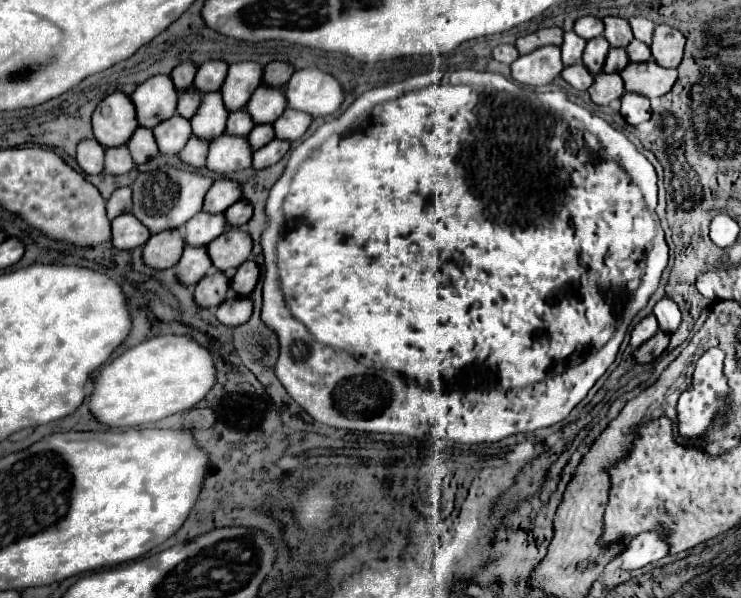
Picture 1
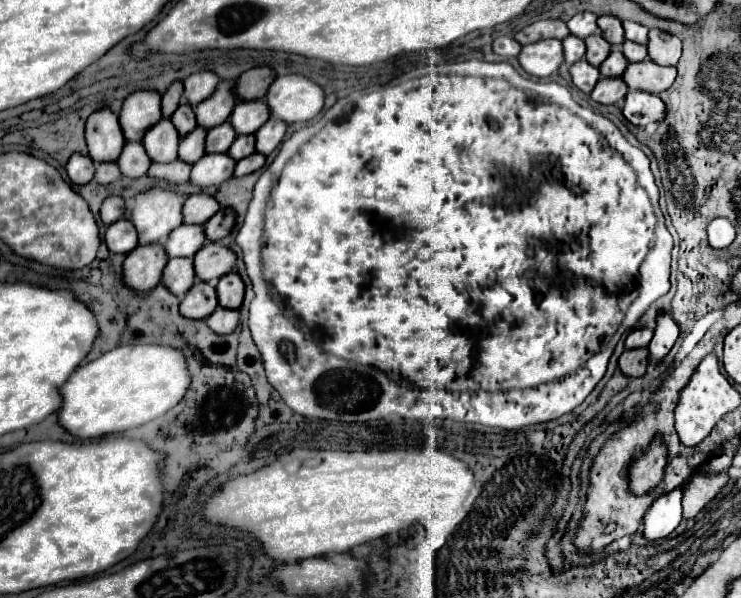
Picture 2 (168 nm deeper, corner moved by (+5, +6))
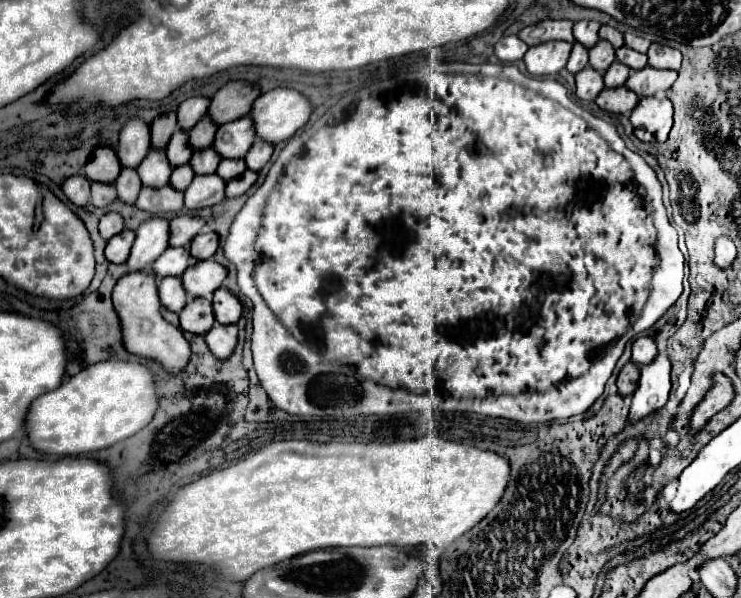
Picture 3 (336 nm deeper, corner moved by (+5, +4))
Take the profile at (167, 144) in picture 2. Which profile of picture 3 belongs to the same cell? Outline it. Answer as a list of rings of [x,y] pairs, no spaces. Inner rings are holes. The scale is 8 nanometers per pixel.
[[[151,149],[149,155],[143,159],[143,163],[137,167],[143,187],[151,187],[151,189],[165,187],[169,183],[171,171],[173,169],[167,161],[165,149]]]

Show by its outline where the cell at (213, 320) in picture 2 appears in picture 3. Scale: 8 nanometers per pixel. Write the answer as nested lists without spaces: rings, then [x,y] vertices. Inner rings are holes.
[[[215,323],[213,329],[205,335],[205,343],[217,359],[229,359],[237,345],[237,325]]]

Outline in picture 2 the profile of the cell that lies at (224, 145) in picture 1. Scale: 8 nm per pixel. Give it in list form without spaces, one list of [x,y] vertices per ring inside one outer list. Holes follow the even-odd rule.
[[[205,153],[197,165],[193,165],[191,171],[191,181],[201,187],[211,187],[219,185],[225,179],[229,179],[235,171],[235,161],[227,153]]]

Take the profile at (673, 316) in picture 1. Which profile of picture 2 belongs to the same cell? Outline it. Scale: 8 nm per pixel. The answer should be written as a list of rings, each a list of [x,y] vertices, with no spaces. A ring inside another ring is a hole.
[[[669,311],[659,313],[655,335],[649,343],[649,361],[659,363],[669,353],[669,349],[673,347],[677,337],[679,337],[679,325],[675,323],[673,315]]]

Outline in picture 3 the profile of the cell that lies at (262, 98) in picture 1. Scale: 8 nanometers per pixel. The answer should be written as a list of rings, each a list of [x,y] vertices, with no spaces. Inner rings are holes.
[[[247,117],[237,119],[233,123],[225,123],[217,129],[213,149],[221,159],[243,159],[249,151],[249,147],[255,141],[253,123]]]

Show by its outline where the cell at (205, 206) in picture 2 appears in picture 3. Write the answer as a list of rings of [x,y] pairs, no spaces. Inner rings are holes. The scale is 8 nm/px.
[[[175,217],[169,227],[169,247],[187,247],[203,229],[205,221],[199,217]]]

